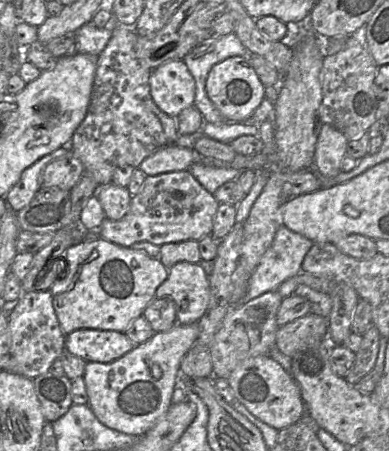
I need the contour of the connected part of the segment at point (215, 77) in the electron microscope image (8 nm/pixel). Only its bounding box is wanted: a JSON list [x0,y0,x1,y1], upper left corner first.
[206,56,265,122]

